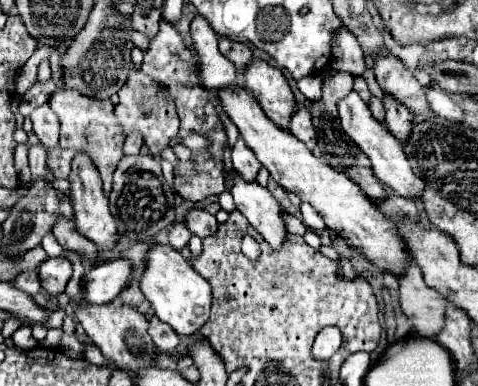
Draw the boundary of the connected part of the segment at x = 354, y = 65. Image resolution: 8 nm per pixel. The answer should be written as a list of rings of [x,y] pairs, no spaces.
[[[343,26],[335,32],[335,38],[333,38],[331,68],[345,70],[345,72],[349,72],[353,76],[363,74],[363,70],[365,70],[363,50],[359,48],[359,42]]]

